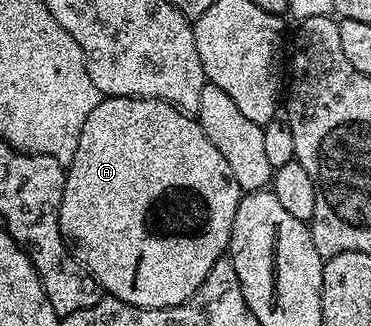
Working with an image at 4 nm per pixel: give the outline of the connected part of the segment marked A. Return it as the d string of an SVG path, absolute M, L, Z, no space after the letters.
M102 97L96 107L92 107L92 115L84 119L84 131L80 131L80 143L76 143L76 155L72 155L72 163L65 166L66 182L64 195L58 212L58 231L61 240L76 254L82 266L98 280L99 290L109 296L120 299L132 307L159 309L184 303L204 283L208 271L229 250L232 223L236 219L236 207L244 196L236 183L236 175L232 175L232 167L228 167L228 159L220 155L216 143L208 139L201 125L189 112L177 109L160 99L151 97Z

